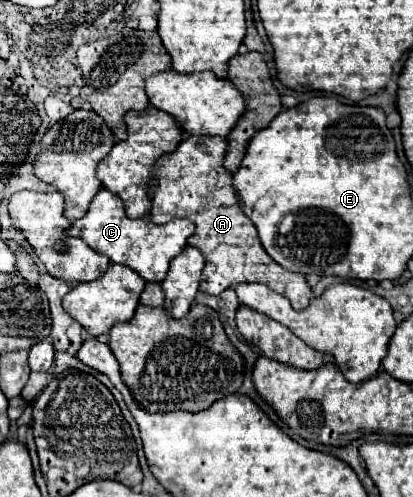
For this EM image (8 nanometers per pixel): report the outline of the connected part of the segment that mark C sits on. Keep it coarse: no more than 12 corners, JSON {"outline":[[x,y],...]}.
{"outline":[[100,189],[68,235],[146,281],[164,281],[190,219],[130,219]]}

